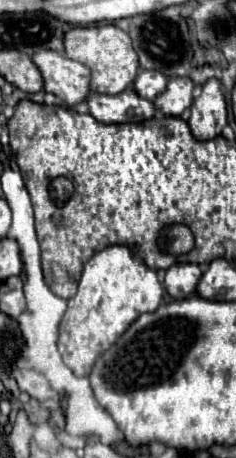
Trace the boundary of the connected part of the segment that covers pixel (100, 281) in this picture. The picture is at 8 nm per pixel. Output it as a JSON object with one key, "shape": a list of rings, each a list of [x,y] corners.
{"shape":[[[110,245],[98,251],[86,265],[78,283],[78,293],[68,299],[66,315],[60,323],[58,349],[64,363],[78,377],[88,377],[96,359],[108,351],[120,335],[142,313],[156,311],[164,299],[156,271],[148,269],[126,245]]]}

